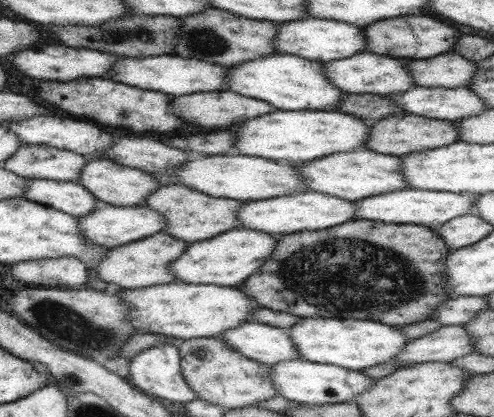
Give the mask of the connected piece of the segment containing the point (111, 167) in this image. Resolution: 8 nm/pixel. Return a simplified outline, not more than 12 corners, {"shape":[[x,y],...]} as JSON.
{"shape":[[105,157],[80,183],[110,206],[142,206],[158,188],[152,174]]}

